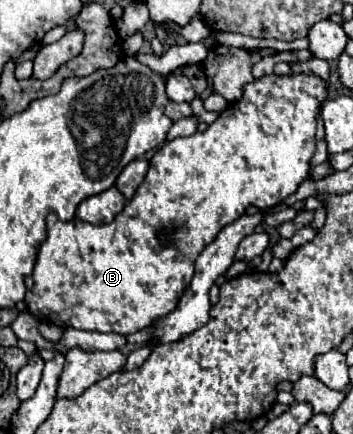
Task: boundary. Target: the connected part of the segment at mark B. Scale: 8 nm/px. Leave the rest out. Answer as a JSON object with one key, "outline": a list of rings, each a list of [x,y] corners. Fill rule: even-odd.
{"outline":[[[269,74],[263,78],[257,78],[249,84],[245,84],[243,88],[243,98],[239,102],[229,104],[219,118],[209,124],[209,128],[205,132],[195,132],[193,136],[187,138],[175,138],[171,142],[165,142],[155,156],[151,158],[149,164],[149,172],[145,176],[145,182],[139,186],[137,194],[127,202],[127,206],[123,208],[123,212],[111,222],[111,224],[103,224],[103,226],[93,226],[89,222],[83,220],[71,220],[71,222],[61,222],[57,218],[57,214],[49,214],[47,216],[47,240],[41,244],[39,248],[39,256],[33,268],[33,286],[31,290],[25,294],[25,304],[27,310],[39,320],[39,322],[47,322],[47,324],[55,324],[61,328],[79,328],[79,330],[97,330],[97,332],[117,332],[117,334],[133,334],[137,330],[143,330],[151,324],[153,318],[159,316],[167,316],[169,312],[173,312],[177,308],[179,296],[183,294],[183,290],[189,286],[191,278],[193,278],[193,264],[197,260],[197,256],[201,254],[201,250],[205,248],[205,240],[215,240],[215,236],[221,232],[221,228],[225,228],[227,224],[235,222],[239,216],[245,214],[245,210],[249,206],[255,206],[259,210],[267,210],[273,208],[275,204],[279,204],[281,200],[285,200],[287,196],[291,196],[293,192],[297,192],[297,188],[301,186],[303,180],[309,178],[309,170],[311,170],[311,158],[315,154],[315,130],[317,130],[317,116],[321,112],[321,104],[327,100],[327,82],[319,76],[311,76],[311,74],[287,74],[287,76],[279,76],[279,74]]]}

